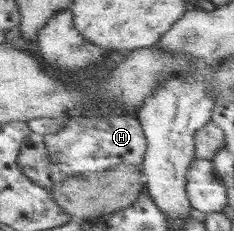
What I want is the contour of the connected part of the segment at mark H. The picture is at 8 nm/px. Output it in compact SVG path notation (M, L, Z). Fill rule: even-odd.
M113 113L106 117L85 117L83 114L68 119L59 133L43 135L34 131L22 145L18 162L33 183L53 191L67 179L79 178L83 173L115 169L122 163L144 167L148 150L148 137L139 117Z

